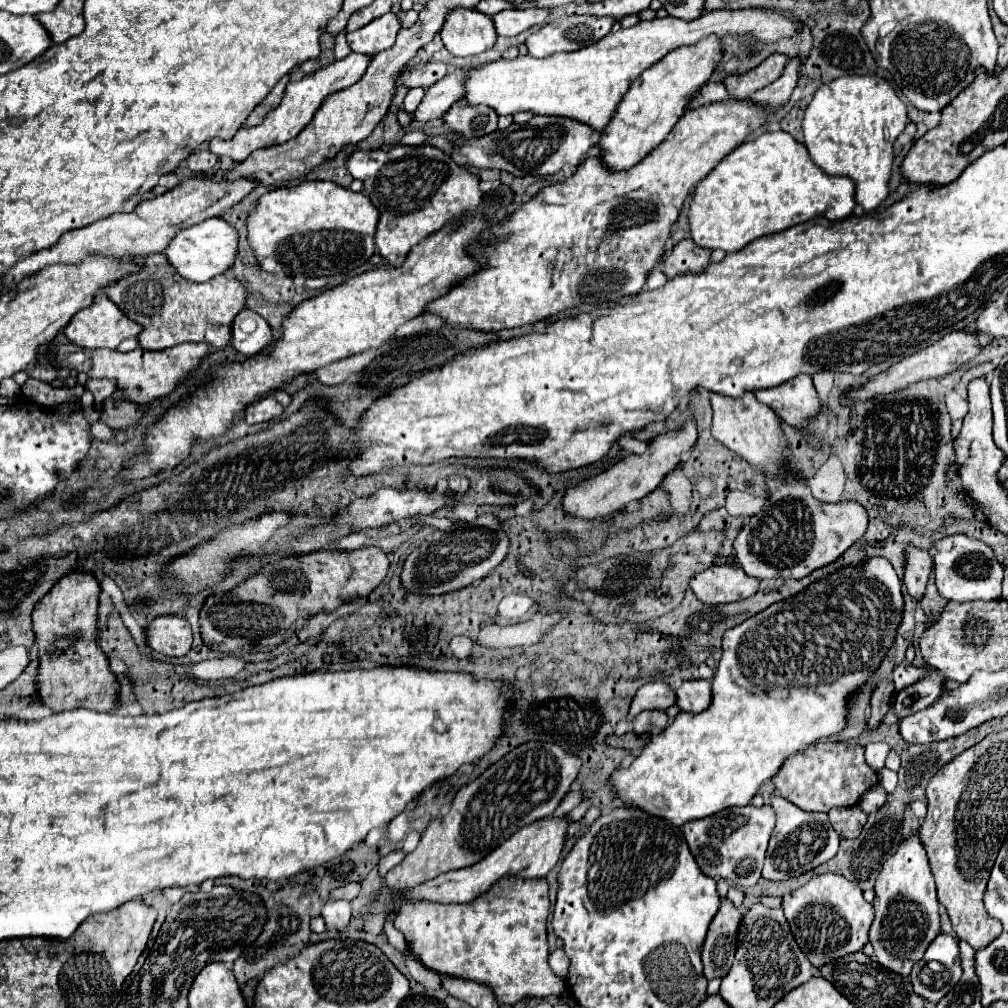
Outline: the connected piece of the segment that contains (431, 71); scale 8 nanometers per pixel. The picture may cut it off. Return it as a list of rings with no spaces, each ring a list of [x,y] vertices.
[[[427,62],[427,64],[419,64],[413,72],[401,74],[401,76],[397,78],[397,82],[399,82],[399,84],[405,84],[405,86],[409,86],[409,88],[415,88],[415,86],[429,88],[431,84],[437,84],[447,72],[449,72],[449,66],[447,66],[447,64]]]

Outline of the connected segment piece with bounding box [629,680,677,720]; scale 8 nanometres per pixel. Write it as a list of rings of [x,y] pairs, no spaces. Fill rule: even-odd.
[[[663,680],[643,684],[635,694],[629,710],[629,720],[633,720],[643,710],[667,710],[677,704],[677,694],[671,684],[663,684]]]

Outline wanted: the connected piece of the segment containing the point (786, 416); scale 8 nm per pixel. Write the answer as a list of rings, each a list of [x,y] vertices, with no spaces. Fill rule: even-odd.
[[[795,376],[779,388],[765,388],[755,392],[757,400],[767,404],[781,420],[791,426],[801,426],[803,420],[817,416],[819,396],[813,388],[811,376]]]

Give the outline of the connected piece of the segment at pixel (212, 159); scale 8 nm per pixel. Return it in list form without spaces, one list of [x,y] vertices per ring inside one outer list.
[[[199,150],[199,152],[193,152],[189,158],[187,158],[187,168],[195,174],[203,174],[203,172],[209,172],[213,166],[217,164],[217,156],[209,150]]]

